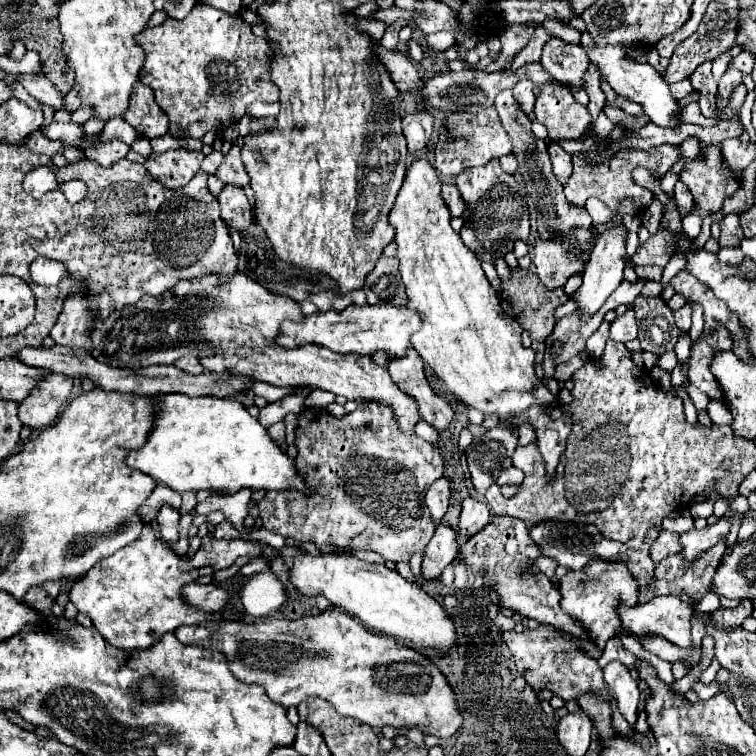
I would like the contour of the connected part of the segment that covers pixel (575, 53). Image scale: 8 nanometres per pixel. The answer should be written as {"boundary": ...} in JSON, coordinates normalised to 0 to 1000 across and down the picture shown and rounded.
{"boundary":[[[741,50],[722,56],[714,85],[743,111],[757,114],[757,122],[770,119],[770,103],[778,93],[778,74],[767,58],[749,58]]]}

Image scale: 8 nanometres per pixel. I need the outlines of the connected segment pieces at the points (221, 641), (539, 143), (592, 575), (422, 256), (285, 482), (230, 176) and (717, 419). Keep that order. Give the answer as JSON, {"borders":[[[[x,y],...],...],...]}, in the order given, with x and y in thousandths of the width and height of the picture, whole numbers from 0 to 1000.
{"borders":[[[[434,807],[421,815],[405,815],[397,820],[365,820],[349,817],[333,825],[325,823],[275,823],[259,828],[238,828],[230,833],[241,852],[286,857],[299,865],[307,892],[325,902],[341,905],[352,913],[360,929],[376,937],[392,934],[407,921],[434,926],[452,947],[471,950],[487,960],[521,960],[521,963],[556,963],[561,971],[593,979],[611,963],[611,944],[603,931],[603,921],[587,897],[587,892],[556,862],[526,854],[520,843],[487,836],[468,815],[447,807]]],[[[667,119],[656,127],[656,146],[661,151],[661,159],[667,164],[667,172],[672,175],[672,180],[677,183],[677,190],[680,190],[680,206],[688,217],[685,228],[688,233],[693,235],[696,241],[696,254],[701,257],[704,262],[704,270],[701,270],[701,280],[704,286],[709,288],[709,296],[712,296],[712,310],[717,317],[733,317],[735,312],[749,312],[754,310],[754,302],[757,299],[770,299],[770,302],[780,302],[783,296],[783,288],[780,283],[775,280],[775,275],[765,275],[765,272],[754,272],[749,267],[749,259],[743,254],[743,243],[735,238],[733,228],[730,228],[730,217],[728,217],[728,209],[725,209],[725,198],[722,198],[722,188],[709,183],[701,172],[704,167],[704,159],[688,146],[688,140],[683,138],[680,127],[677,127],[677,119]]],[[[783,738],[770,754],[751,754],[749,762],[738,767],[743,783],[743,807],[757,817],[767,820],[778,833],[783,849],[791,857],[799,857],[802,849],[820,833],[820,802],[839,802],[844,796],[844,770],[836,765],[833,754],[823,743],[791,741]]],[[[556,209],[545,214],[537,225],[534,246],[524,262],[524,270],[516,280],[516,296],[524,304],[521,320],[526,325],[524,341],[529,344],[529,365],[537,378],[537,407],[550,410],[556,421],[561,423],[561,431],[542,444],[542,452],[548,463],[558,471],[563,481],[579,495],[582,503],[590,505],[590,511],[619,537],[648,548],[659,545],[664,558],[677,558],[683,563],[693,558],[704,558],[712,574],[712,593],[722,608],[725,632],[733,627],[733,619],[738,616],[738,606],[749,595],[749,579],[757,566],[754,548],[746,550],[743,558],[730,558],[728,545],[730,540],[722,540],[722,529],[735,529],[735,524],[720,511],[720,505],[706,492],[706,463],[690,458],[690,431],[677,423],[661,405],[659,389],[646,373],[632,339],[611,323],[608,310],[595,299],[595,278],[590,275],[590,267],[582,259],[582,238],[577,225],[566,217],[566,212]]],[[[209,521],[204,571],[196,585],[169,601],[167,614],[201,630],[209,640],[233,651],[278,648],[307,656],[320,646],[331,648],[394,648],[402,656],[415,651],[389,619],[389,608],[370,595],[352,566],[333,553],[310,526],[251,526],[246,521]]],[[[307,190],[307,198],[296,206],[296,214],[288,220],[286,233],[296,243],[310,243],[310,246],[325,246],[331,241],[328,228],[325,228],[320,209],[317,209],[317,193],[315,190]]],[[[939,529],[937,532],[937,550],[944,561],[968,561],[966,556],[966,545],[960,545],[960,537],[952,529]]]]}

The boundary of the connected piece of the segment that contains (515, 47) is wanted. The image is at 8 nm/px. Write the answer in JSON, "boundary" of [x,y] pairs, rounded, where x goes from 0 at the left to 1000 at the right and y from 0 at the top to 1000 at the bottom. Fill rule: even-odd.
{"boundary":[[[690,32],[690,34],[672,34],[672,37],[667,40],[667,45],[661,48],[664,66],[661,66],[659,78],[648,83],[640,94],[664,94],[669,83],[669,77],[677,77],[688,63],[693,63],[696,56],[701,53],[704,42],[706,42],[706,32],[696,32],[696,37],[693,37],[693,32]]]}

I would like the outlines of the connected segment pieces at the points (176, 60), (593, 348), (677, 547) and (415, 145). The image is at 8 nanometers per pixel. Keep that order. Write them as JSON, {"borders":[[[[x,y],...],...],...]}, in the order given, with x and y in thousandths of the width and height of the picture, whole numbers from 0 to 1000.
{"borders":[[[[257,8],[243,26],[222,24],[209,37],[193,37],[180,56],[193,71],[185,108],[204,119],[209,140],[225,156],[222,177],[230,183],[265,185],[272,175],[296,175],[317,161],[333,135],[368,135],[368,116],[341,103],[357,87],[357,61],[336,48],[317,21]]],[[[796,426],[794,434],[775,450],[775,463],[783,474],[794,474],[796,466],[799,466],[799,455],[804,450],[804,437],[807,437],[807,429],[804,426]]],[[[876,704],[873,712],[862,720],[860,725],[860,738],[865,743],[873,743],[878,741],[881,735],[889,735],[889,733],[897,733],[902,728],[902,720],[897,714],[897,704]]],[[[550,148],[550,151],[537,151],[532,156],[532,169],[534,180],[540,185],[540,201],[553,201],[558,198],[571,177],[571,164],[574,156],[569,148]]]]}

